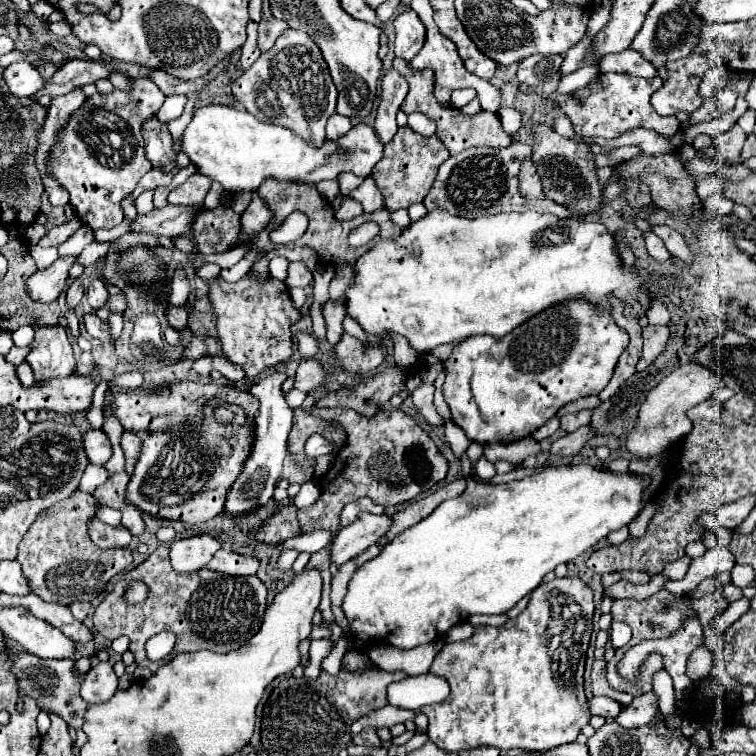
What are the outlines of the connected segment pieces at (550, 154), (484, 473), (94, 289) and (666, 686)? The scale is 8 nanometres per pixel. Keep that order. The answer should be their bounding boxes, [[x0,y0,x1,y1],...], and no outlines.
[[533,125,603,215],[476,456,493,479],[87,281,109,309],[653,669,675,716]]

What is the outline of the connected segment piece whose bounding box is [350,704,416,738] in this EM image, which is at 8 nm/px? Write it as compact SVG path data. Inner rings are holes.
M386 705L355 721L351 727L351 737L353 738L366 727L391 728L398 723L405 723L407 720L413 721L416 713L414 711L404 710L391 705Z

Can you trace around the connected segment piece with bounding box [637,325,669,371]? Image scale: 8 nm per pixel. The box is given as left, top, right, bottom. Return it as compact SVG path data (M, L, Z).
M647 325L643 329L643 353L637 363L637 371L643 371L659 357L659 353L665 349L667 339L669 339L669 325L661 325L661 327Z

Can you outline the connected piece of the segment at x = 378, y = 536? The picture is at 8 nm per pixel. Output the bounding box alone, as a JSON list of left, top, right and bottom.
[331,513,391,565]

